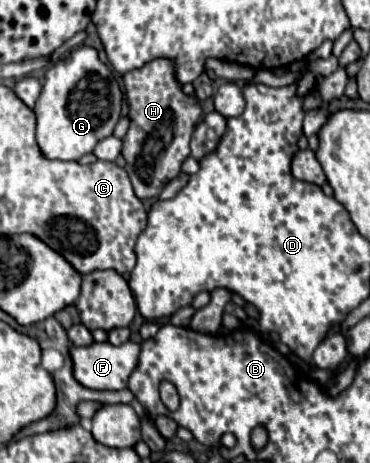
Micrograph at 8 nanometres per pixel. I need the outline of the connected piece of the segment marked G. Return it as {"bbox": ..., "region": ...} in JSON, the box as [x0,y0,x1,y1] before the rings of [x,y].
{"bbox":[34,47,122,161],"region":[[[78,47],[64,59],[46,69],[46,79],[38,103],[34,107],[38,125],[36,141],[48,159],[78,161],[82,155],[92,153],[96,143],[110,137],[118,119],[122,117],[122,89],[112,79],[112,71],[100,61],[94,47]]]}

